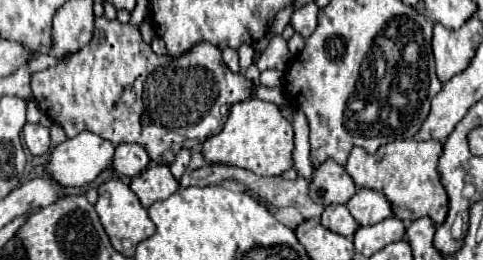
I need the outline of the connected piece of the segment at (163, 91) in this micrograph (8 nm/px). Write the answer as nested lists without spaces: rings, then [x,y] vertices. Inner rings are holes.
[[[107,17],[95,19],[97,31],[103,31],[105,41],[99,41],[97,35],[89,41],[87,47],[79,49],[71,59],[59,63],[57,67],[49,67],[31,75],[31,91],[39,109],[57,125],[61,125],[67,137],[75,137],[81,131],[91,131],[113,145],[121,143],[137,143],[141,145],[153,163],[171,165],[175,155],[183,147],[193,147],[203,143],[207,137],[215,135],[219,127],[225,125],[229,109],[251,97],[253,83],[247,81],[241,73],[231,73],[229,67],[221,59],[221,49],[209,43],[195,45],[185,57],[175,57],[175,69],[159,69],[167,67],[173,59],[155,55],[153,49],[143,41],[139,27],[127,23],[109,21]],[[127,85],[133,85],[137,91],[137,101],[133,105],[125,105],[121,101],[121,93]]]

